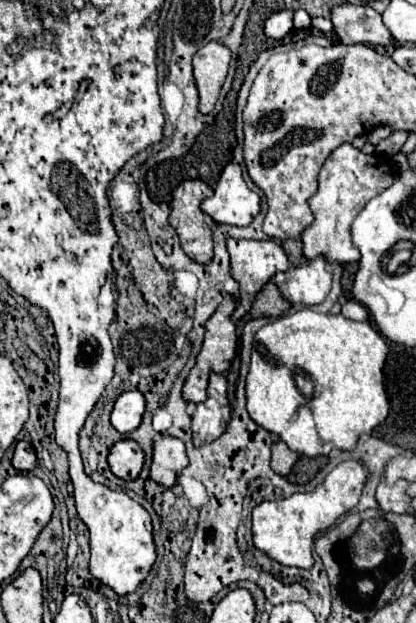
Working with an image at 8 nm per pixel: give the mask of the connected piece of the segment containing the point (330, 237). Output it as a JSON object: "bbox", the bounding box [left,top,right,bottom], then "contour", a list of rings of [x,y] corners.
{"bbox":[302,143,396,263],"contour":[[[350,143],[340,145],[324,163],[320,171],[320,187],[316,195],[310,197],[308,205],[314,213],[314,221],[302,231],[302,253],[306,259],[314,259],[322,255],[328,263],[356,263],[360,259],[358,249],[350,239],[350,225],[356,219],[356,213],[364,209],[364,205],[376,197],[376,193],[384,193],[388,185],[396,179],[396,171],[392,163],[384,157],[364,155],[360,149],[354,149]]]}

